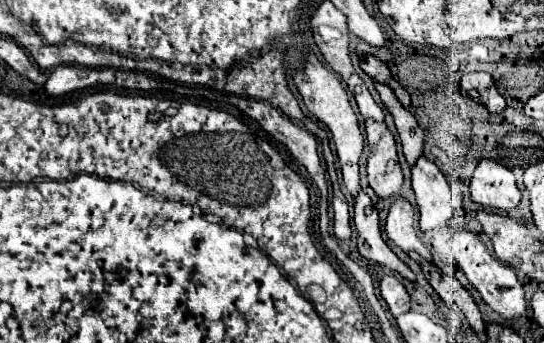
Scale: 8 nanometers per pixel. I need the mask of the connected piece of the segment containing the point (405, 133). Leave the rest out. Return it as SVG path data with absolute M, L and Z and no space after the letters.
M375 81L375 89L379 91L379 97L383 101L383 105L389 109L389 113L395 119L399 137L401 137L401 145L403 145L403 155L407 159L409 165L413 165L417 161L417 157L423 153L423 129L417 125L415 117L411 115L409 109L405 109L397 97L393 95L393 91L381 83Z

